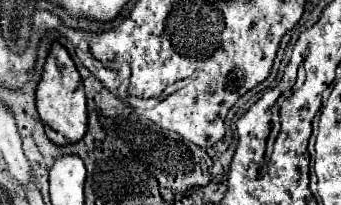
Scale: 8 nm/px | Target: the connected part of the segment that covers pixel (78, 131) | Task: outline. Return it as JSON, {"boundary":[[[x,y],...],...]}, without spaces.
{"boundary":[[[54,43],[52,49],[48,51],[40,83],[36,87],[36,109],[40,113],[40,119],[44,121],[46,135],[52,143],[66,145],[66,143],[76,143],[84,137],[88,115],[86,115],[86,97],[82,79],[66,47],[62,47],[60,43]]]}

